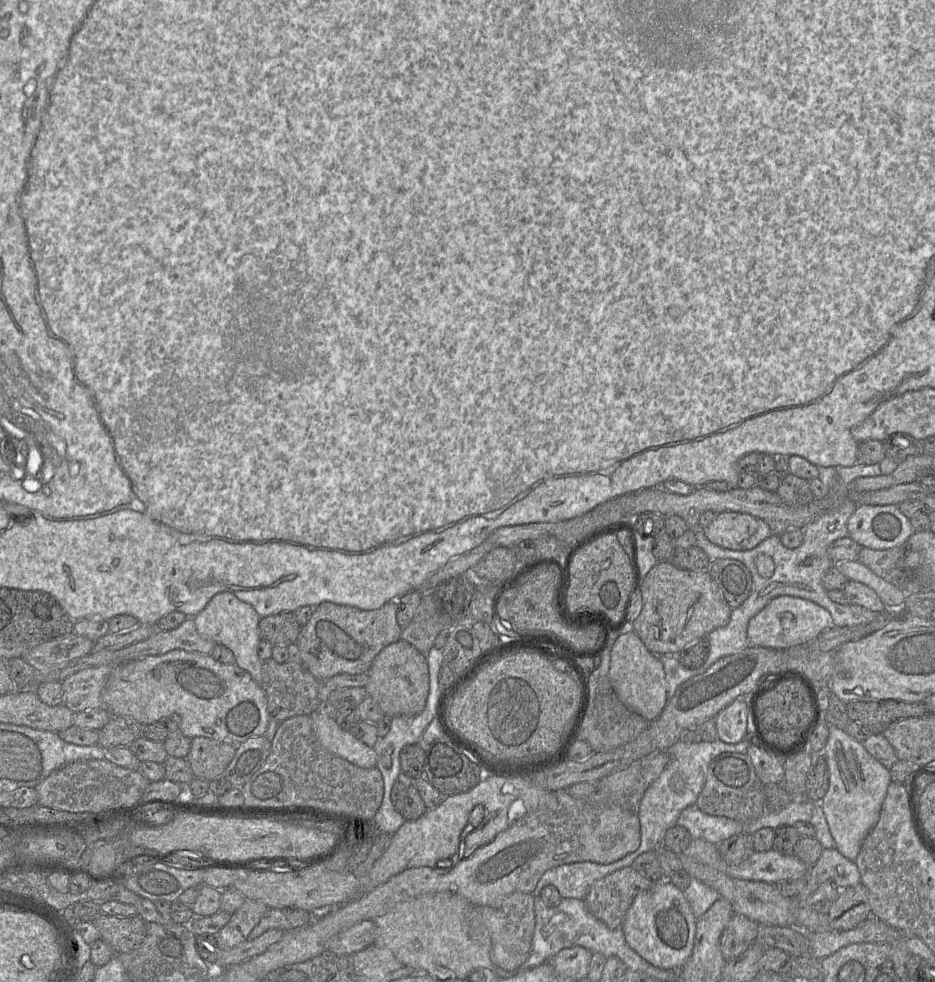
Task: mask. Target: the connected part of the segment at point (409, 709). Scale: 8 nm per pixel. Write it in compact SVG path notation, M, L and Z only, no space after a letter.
M399 639L384 647L367 673L367 695L375 700L385 716L415 716L424 710L429 693L428 664L426 656L409 642Z

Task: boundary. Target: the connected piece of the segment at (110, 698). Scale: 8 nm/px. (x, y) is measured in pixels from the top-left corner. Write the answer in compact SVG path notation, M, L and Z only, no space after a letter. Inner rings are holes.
M181 649L115 665L102 692L102 700L112 716L128 717L143 725L173 718L181 733L189 739L203 736L234 745L264 735L271 720L265 691L247 671L236 664L220 663L210 655Z

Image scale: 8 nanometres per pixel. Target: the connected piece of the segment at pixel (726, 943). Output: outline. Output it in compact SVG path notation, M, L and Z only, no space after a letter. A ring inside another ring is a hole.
M734 914L720 937L720 950L726 961L746 952L757 941L758 924L743 914Z

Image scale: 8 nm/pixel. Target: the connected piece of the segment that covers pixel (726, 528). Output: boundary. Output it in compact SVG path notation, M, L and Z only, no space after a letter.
M740 512L717 514L702 532L713 544L739 551L751 550L773 535L762 519Z

